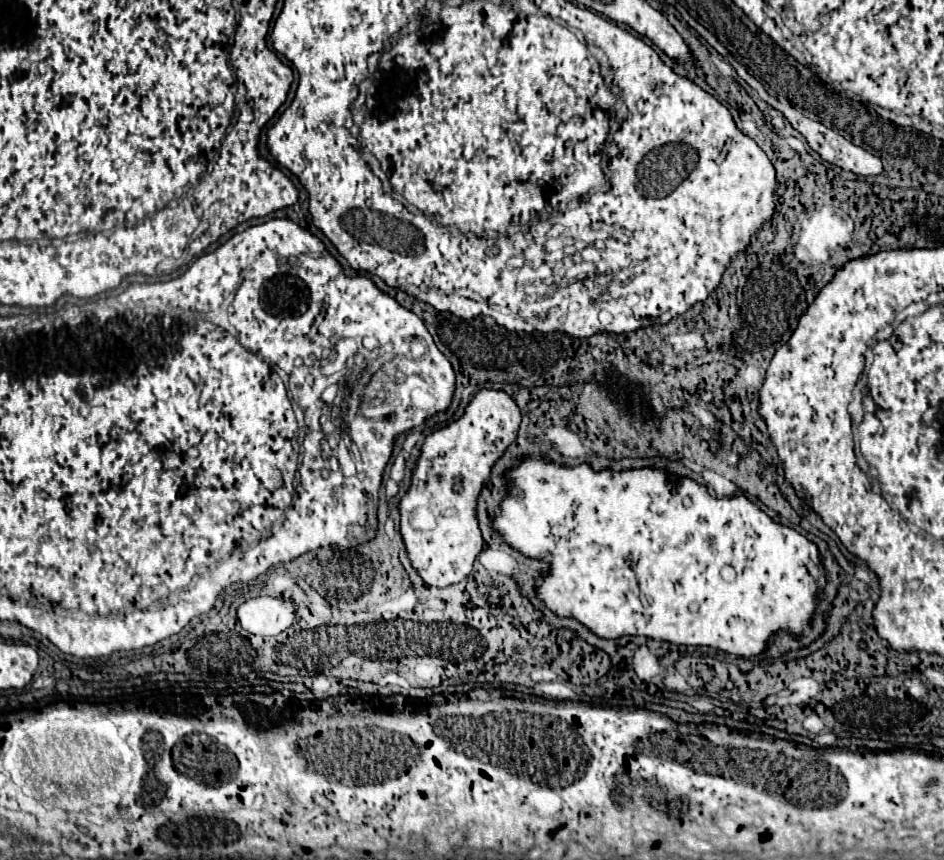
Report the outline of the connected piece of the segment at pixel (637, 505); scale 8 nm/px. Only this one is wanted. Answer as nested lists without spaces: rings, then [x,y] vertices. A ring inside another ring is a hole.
[[[525,457],[519,461],[519,467],[511,469],[507,473],[509,487],[507,497],[501,503],[499,515],[493,519],[493,527],[503,535],[503,539],[517,551],[521,551],[527,557],[541,559],[545,551],[553,555],[551,569],[545,577],[545,581],[539,587],[539,597],[545,601],[545,605],[557,613],[579,619],[583,625],[587,625],[593,633],[597,633],[603,639],[617,639],[621,635],[645,635],[659,641],[671,641],[675,645],[707,645],[721,649],[725,653],[733,653],[739,657],[753,657],[759,655],[765,649],[765,643],[771,635],[775,635],[779,629],[787,629],[793,635],[803,635],[809,619],[813,615],[813,609],[817,605],[817,581],[809,567],[817,567],[819,575],[819,591],[825,587],[825,573],[819,561],[819,551],[815,543],[793,531],[791,527],[775,523],[771,517],[767,517],[759,507],[755,507],[751,501],[747,501],[743,495],[739,497],[725,497],[725,499],[713,499],[703,485],[697,485],[691,479],[679,479],[669,477],[659,469],[635,469],[635,471],[599,471],[595,473],[589,465],[577,465],[573,469],[563,465],[547,463],[543,457]],[[723,565],[731,565],[735,569],[735,579],[725,581],[721,577]]]

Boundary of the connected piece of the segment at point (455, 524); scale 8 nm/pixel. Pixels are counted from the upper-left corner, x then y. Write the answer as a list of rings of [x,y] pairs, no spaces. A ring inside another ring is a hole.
[[[479,391],[463,417],[425,439],[411,477],[411,489],[399,503],[401,535],[417,573],[427,585],[445,587],[463,581],[483,549],[477,521],[477,497],[491,467],[515,441],[521,423],[517,403],[503,391]]]

